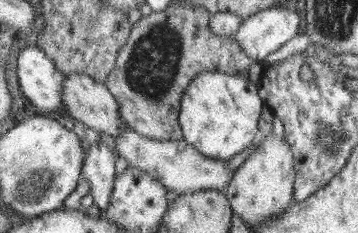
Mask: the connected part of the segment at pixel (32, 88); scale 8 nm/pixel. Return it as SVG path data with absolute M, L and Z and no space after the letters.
M34 42L19 52L17 75L23 95L41 114L60 111L68 75Z

